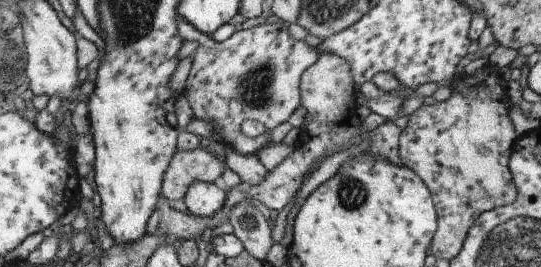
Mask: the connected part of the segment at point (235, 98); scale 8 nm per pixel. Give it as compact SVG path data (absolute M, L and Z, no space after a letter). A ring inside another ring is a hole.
M179 16L176 22L177 33L184 41L196 40L198 47L192 52L192 62L185 81L184 96L193 112L194 118L212 122L214 132L221 136L224 145L230 145L243 155L254 155L260 151L269 141L268 132L274 130L278 124L288 120L288 116L301 105L299 78L302 72L311 64L314 64L320 53L303 41L293 40L286 33L282 22L263 24L249 29L234 31L224 41L214 41L210 35L195 29ZM244 120L256 120L266 128L266 132L248 138L240 131L240 123Z

